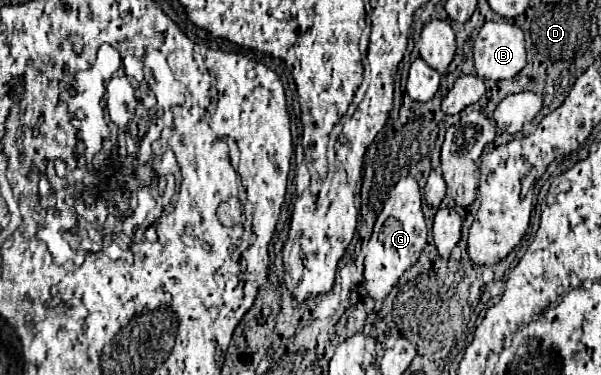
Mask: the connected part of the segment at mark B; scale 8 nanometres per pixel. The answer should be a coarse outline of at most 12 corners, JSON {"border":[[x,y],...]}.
{"border":[[488,21],[474,41],[482,79],[512,79],[526,65],[524,33]]}

